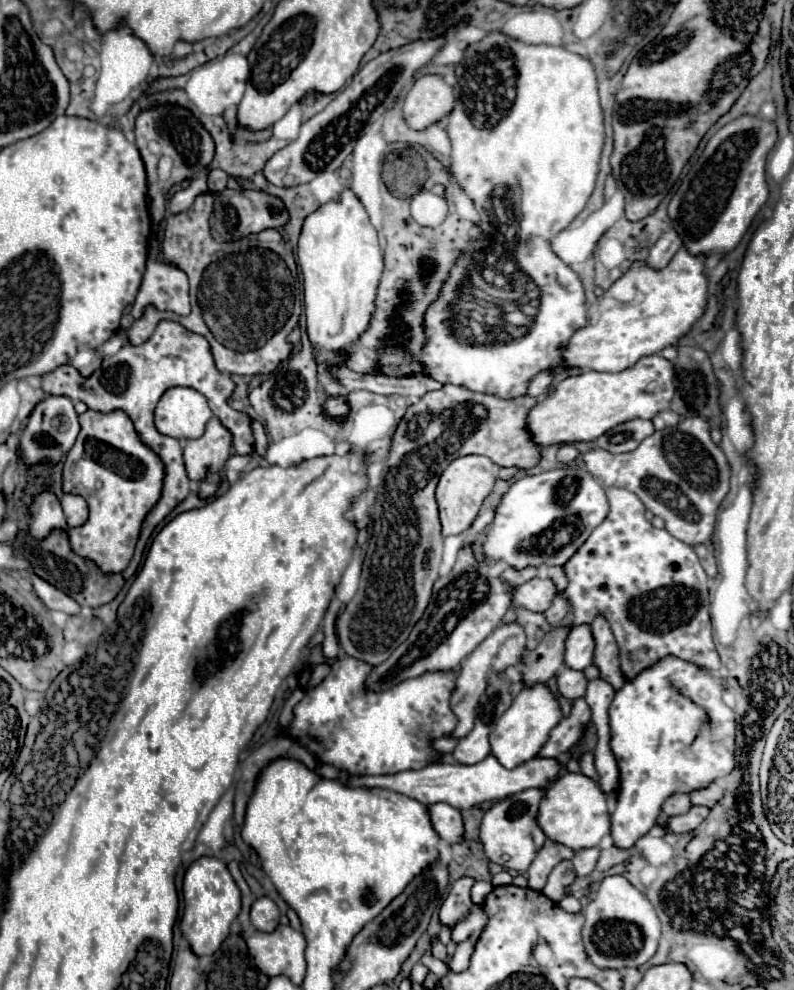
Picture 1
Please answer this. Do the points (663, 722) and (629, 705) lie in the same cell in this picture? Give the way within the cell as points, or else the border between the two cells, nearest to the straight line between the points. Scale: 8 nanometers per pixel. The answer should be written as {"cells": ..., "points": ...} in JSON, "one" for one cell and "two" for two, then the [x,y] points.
{"cells":"one","points":[[644,716]]}

